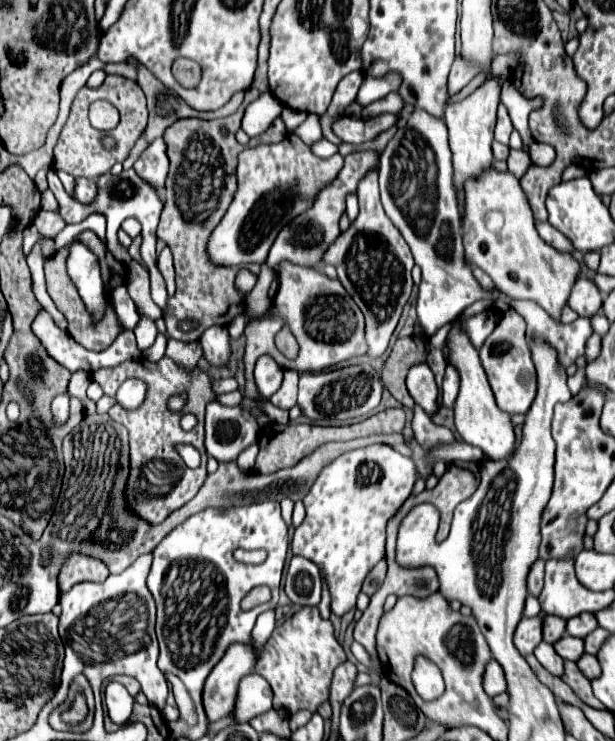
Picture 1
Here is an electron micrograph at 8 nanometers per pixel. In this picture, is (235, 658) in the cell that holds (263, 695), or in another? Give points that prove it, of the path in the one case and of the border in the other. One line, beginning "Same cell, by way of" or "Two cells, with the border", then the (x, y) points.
Two cells, with the border (233, 714), (235, 711), (236, 701), (238, 701), (239, 684), (242, 682), (243, 678), (246, 678), (247, 676), (250, 676), (251, 674), (255, 673)

